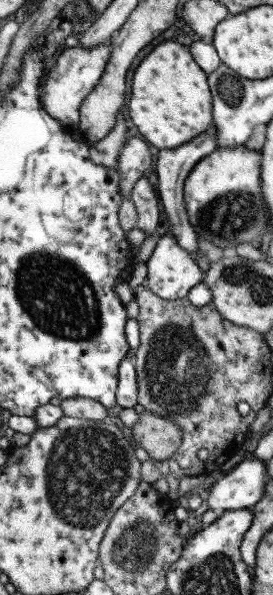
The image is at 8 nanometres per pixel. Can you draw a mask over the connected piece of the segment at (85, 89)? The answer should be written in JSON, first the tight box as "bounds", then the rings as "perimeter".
{"bounds":[39,40,111,129],"perimeter":[[[111,40],[94,48],[67,47],[60,52],[56,63],[49,65],[43,83],[39,84],[40,105],[64,128],[74,129],[79,124],[80,105],[99,83],[111,56]]]}

